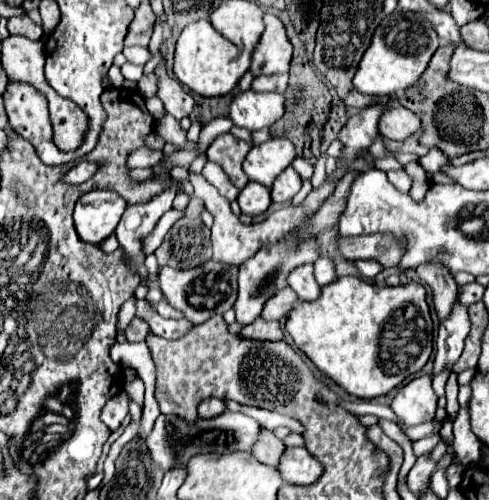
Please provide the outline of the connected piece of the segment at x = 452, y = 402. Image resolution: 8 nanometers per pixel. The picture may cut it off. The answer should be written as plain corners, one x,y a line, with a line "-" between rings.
451,373
447,379
445,397
447,397
447,413
457,411
459,409
459,405
457,405
457,373

